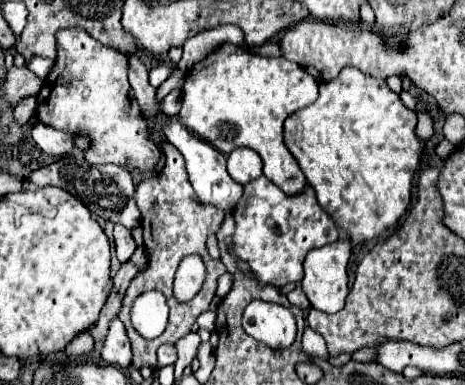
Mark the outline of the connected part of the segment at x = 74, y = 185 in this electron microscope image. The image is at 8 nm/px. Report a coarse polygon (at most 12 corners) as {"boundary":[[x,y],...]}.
{"boundary":[[82,153],[32,173],[94,215],[140,225],[134,183],[122,165],[88,165]]}

